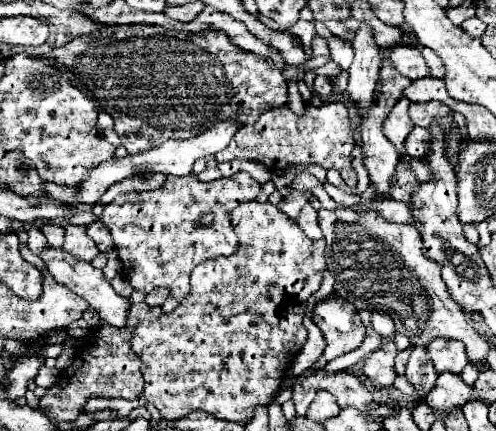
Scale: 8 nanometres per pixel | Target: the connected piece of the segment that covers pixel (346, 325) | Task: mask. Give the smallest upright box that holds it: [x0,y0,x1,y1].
[314,295,366,361]

